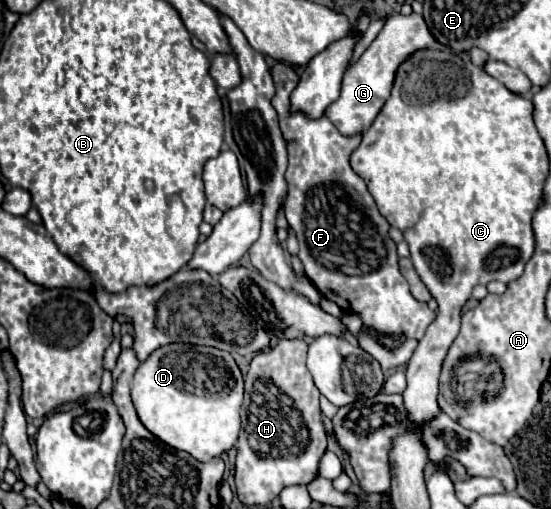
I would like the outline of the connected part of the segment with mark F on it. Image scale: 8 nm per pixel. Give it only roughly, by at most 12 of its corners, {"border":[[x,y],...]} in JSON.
{"border":[[290,114],[286,218],[306,276],[364,326],[422,338],[390,224],[350,166],[362,134]]}

